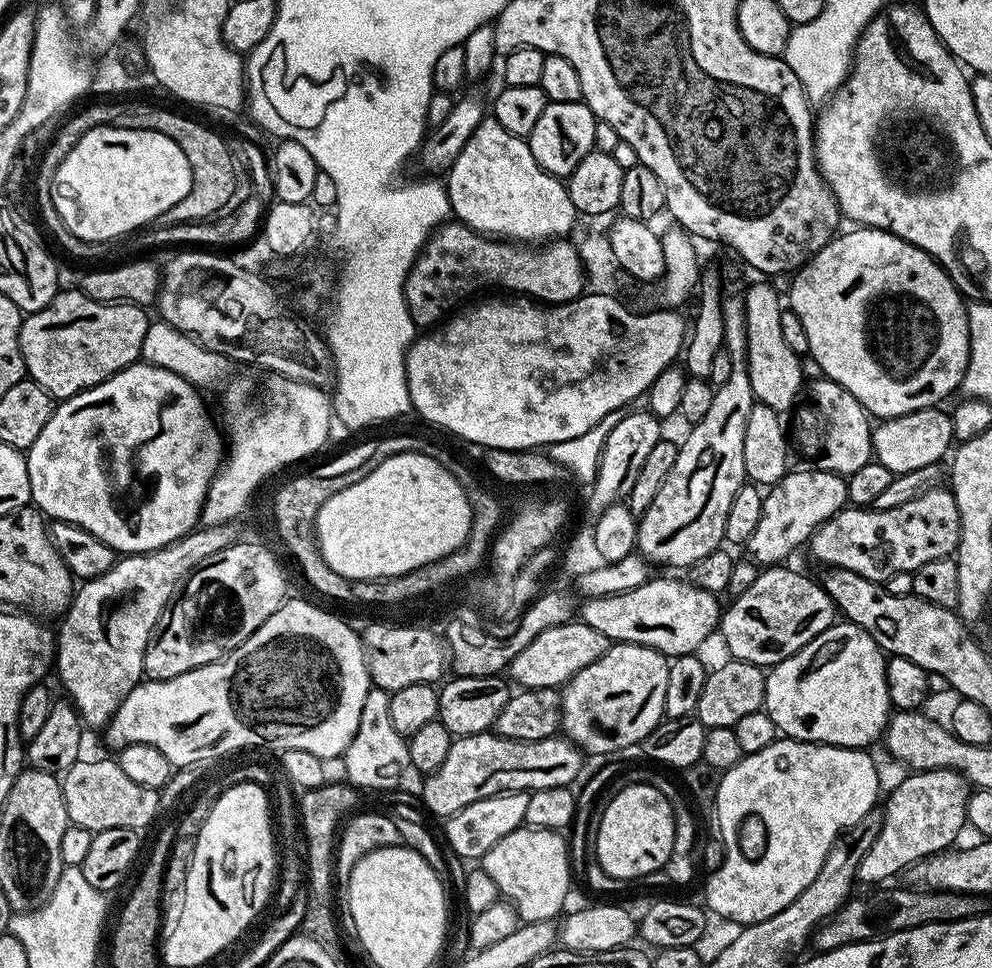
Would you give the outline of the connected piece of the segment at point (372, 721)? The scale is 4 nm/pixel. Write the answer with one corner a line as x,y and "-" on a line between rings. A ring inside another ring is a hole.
369,687
366,702
362,702
362,718
358,718
358,730
342,757
347,783
353,788
367,790
392,790
397,787
404,767
409,767
408,740
394,730
390,723
390,695
380,688

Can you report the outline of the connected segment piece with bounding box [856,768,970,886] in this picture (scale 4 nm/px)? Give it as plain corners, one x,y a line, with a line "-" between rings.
930,770
912,772
893,790
882,804
880,833
874,838
874,846
866,850
866,858
858,866
857,881
862,885
880,886
891,876
905,871
917,860
925,860
937,852
951,849
956,835
966,828
970,785
954,770

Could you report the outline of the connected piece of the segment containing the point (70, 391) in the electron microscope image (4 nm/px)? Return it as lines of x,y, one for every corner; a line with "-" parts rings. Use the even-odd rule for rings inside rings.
82,290
75,291
57,291
56,297
47,306
27,313
20,322
20,353
24,359
24,371
57,401
93,388
128,365
137,363
141,359
143,338
150,323
150,316
139,304
92,300

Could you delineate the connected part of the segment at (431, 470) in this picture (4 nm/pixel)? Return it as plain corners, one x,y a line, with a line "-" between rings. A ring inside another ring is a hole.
404,452
386,459
386,462
382,462
366,478
362,478
360,482
355,482
352,486
347,486
346,490
342,490
341,493
330,498
330,502
326,502
326,506
322,506
322,510
318,510
316,545
320,547
320,553
326,566
330,566
330,570
338,570
338,574
342,574
350,582
379,582
388,579
389,576
401,576
410,570
418,570
418,566
438,562
438,558
446,558
451,552
458,550
458,546
462,546
466,542
471,529
472,507
466,498
466,490
462,490
462,486
458,486
458,478
454,478
454,474
450,474
450,470
446,466
440,465
434,458
428,457
422,452

